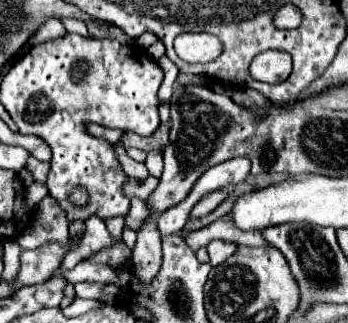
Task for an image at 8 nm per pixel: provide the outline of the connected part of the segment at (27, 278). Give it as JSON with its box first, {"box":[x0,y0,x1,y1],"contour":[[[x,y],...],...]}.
{"box":[16,239,80,289],"contour":[[[72,239],[66,249],[58,247],[56,243],[48,243],[44,247],[38,247],[34,251],[22,251],[20,253],[20,273],[16,279],[16,289],[24,285],[34,285],[34,283],[44,283],[50,279],[52,271],[60,267],[62,257],[72,249],[80,239]]]}

